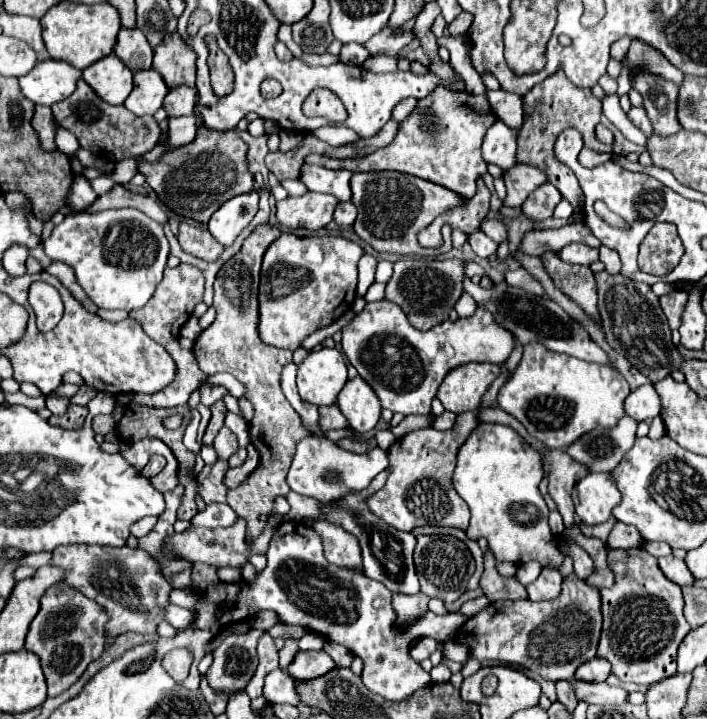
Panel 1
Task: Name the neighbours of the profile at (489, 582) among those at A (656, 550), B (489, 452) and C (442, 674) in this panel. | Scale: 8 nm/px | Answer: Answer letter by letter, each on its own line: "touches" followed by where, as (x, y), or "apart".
A: apart
B: touches (493, 556)
C: apart

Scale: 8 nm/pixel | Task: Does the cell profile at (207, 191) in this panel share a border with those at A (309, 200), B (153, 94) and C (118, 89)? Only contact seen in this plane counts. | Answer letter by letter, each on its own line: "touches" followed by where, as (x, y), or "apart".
A: apart
B: apart
C: apart

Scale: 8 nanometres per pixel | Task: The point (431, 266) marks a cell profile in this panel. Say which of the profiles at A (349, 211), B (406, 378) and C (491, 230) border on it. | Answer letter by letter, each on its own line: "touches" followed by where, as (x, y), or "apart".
A: apart
B: touches (410, 320)
C: apart

